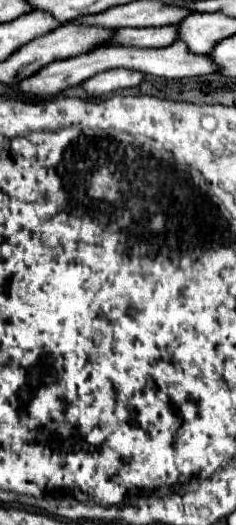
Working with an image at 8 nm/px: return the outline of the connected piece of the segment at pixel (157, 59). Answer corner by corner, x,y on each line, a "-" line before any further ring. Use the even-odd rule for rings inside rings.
176,41
170,47
162,47
162,49
140,49
140,47
126,47
126,45
112,45
112,47
100,47
94,49
86,55
74,57
74,59
64,59
58,63
50,63
50,67
44,67
42,71
38,71
38,75
32,75
32,79
24,79
22,83
18,83
18,89
32,95
32,97
54,97
60,91
80,85
86,79
108,71
108,69
116,69
116,67
126,67
126,69
134,69
134,71
142,71
148,75
156,75
156,77
166,77
166,79
182,79
182,77
194,77
194,75
208,75
208,73
216,73
218,65
210,59
210,55
198,55
192,53
188,49
188,45
184,41

